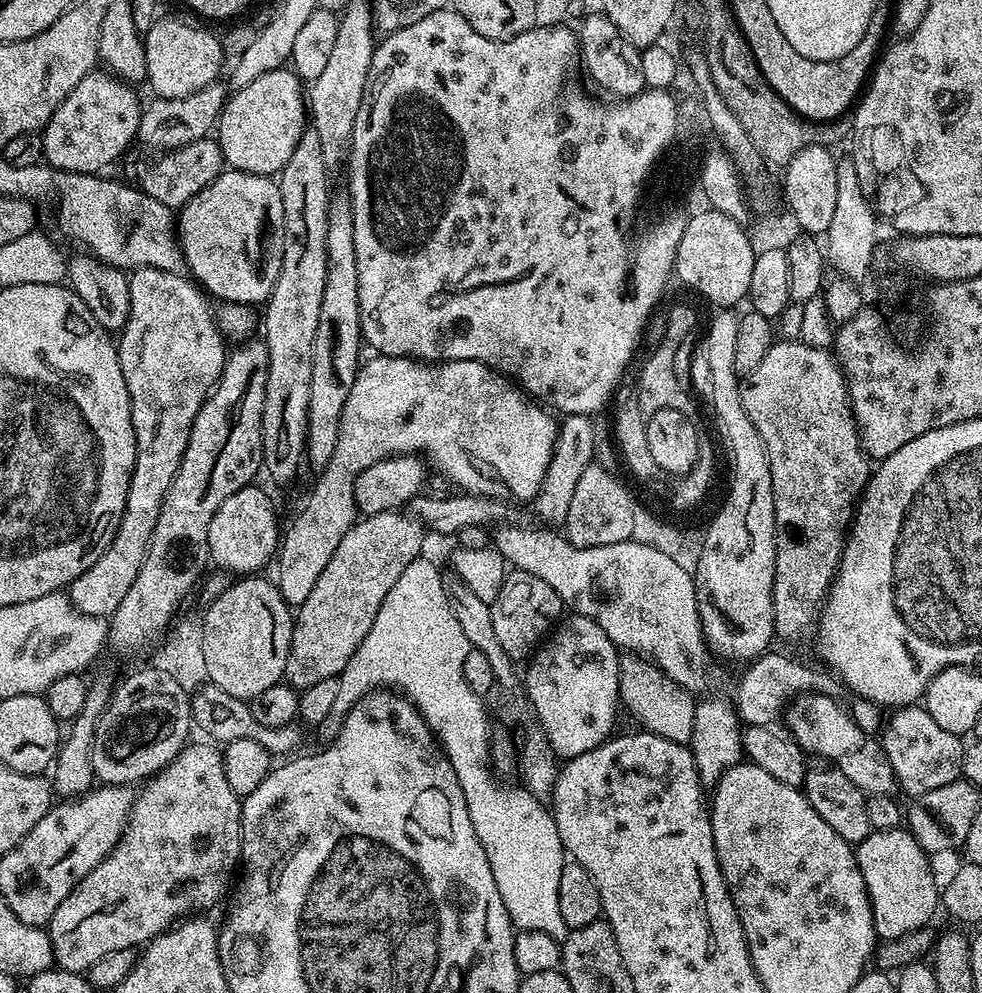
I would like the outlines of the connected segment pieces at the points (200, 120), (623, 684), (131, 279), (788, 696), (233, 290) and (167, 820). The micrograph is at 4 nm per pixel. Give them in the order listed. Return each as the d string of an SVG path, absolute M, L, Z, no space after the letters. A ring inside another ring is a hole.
M217 82L202 86L202 90L194 90L194 94L186 94L186 98L152 98L149 104L147 101L143 105L140 113L139 143L149 144L152 148L164 148L160 150L171 150L205 139L211 133L208 131L217 127L229 95L229 89Z
M635 654L621 655L620 698L643 731L670 738L670 742L691 745L697 701L693 693L671 680L651 659Z
M138 268L128 276L128 285L130 314L118 333L116 350L122 366L122 378L126 378L126 390L130 394L132 425L136 435L136 457L130 486L126 490L126 510L106 554L102 554L102 558L98 558L98 562L94 562L94 566L90 566L90 570L75 580L66 592L72 605L82 614L105 618L118 610L118 602L126 598L134 578L138 578L138 570L142 570L160 507L166 498L166 490L170 490L170 482L174 482L174 474L178 474L192 423L220 380L226 359L226 340L216 326L213 305L208 305L209 297L187 275L179 276L157 268Z
M769 650L763 656L751 661L736 684L734 707L737 716L745 725L775 724L783 717L787 707L796 697L807 692L817 692L827 696L839 697L842 684L831 671L819 672L816 668L807 668L788 656L779 656L776 650Z
M225 170L178 212L178 239L191 279L217 301L263 305L278 282L284 249L280 185L271 176Z
M192 742L181 748L177 756L166 767L160 769L143 785L145 788L137 793L128 824L124 827L122 838L116 843L114 850L102 862L98 862L98 866L94 866L94 870L90 870L90 874L86 874L86 878L82 878L82 882L78 882L78 886L74 886L74 890L70 890L70 894L62 902L62 906L58 906L58 910L54 910L54 914L46 925L46 931L52 943L52 958L56 968L84 974L87 973L90 966L94 966L94 962L98 962L98 958L103 958L105 954L114 954L114 950L126 950L127 948L139 949L155 936L167 932L177 922L191 917L193 914L203 913L200 912L203 908L214 907L223 898L228 883L231 880L233 883L238 872L238 865L241 863L240 810L242 800L241 797L234 794L234 790L230 790L230 782L226 782L223 751L215 743L203 743Z

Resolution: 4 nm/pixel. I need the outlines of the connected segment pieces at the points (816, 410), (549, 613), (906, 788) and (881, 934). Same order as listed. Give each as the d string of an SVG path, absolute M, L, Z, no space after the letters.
M777 339L773 343L770 354L766 354L766 358L762 358L758 370L754 370L750 375L743 377L740 385L740 397L750 422L754 422L754 426L762 438L764 448L768 452L768 463L772 466L772 497L774 498L774 514L776 515L776 569L774 570L774 590L772 591L774 622L776 623L775 639L777 641L785 640L788 644L796 644L799 640L811 641L815 637L816 629L820 623L820 609L840 565L840 556L844 552L848 530L852 527L852 517L856 514L860 498L864 495L864 488L868 484L870 457L860 447L860 431L856 428L856 419L852 417L852 404L848 400L848 384L844 381L844 371L836 363L835 355L829 349L806 346L801 344L799 339Z
M519 570L509 571L505 575L502 590L498 590L498 598L490 607L494 618L494 634L498 637L502 650L506 650L514 662L527 661L545 637L557 627L561 619L560 612L565 611L558 594L550 590L542 578L534 578L534 574Z
M922 706L897 708L889 716L892 717L889 720L887 717L882 728L882 743L901 793L909 792L909 797L915 798L961 779L966 747L961 737L950 734L950 730L942 730Z
M907 827L891 828L890 830L878 830L871 832L866 839L855 845L856 861L862 870L862 878L868 887L868 897L870 906L874 914L874 926L877 937L881 941L898 938L899 935L913 931L927 925L938 912L938 884L936 888L936 876L932 873L932 864L929 853L918 846L918 842L913 838Z

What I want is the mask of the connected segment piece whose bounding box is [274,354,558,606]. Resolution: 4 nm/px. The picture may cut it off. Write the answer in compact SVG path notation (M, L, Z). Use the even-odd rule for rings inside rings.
M379 354L371 358L373 360L365 359L359 365L346 406L342 406L338 442L334 446L334 454L330 454L330 462L319 469L317 476L320 477L312 493L305 498L300 513L289 524L287 521L280 538L278 555L274 560L274 583L289 606L299 606L310 598L310 590L314 590L322 570L326 570L326 562L330 562L334 550L338 550L338 542L342 542L346 530L356 523L358 513L354 502L354 482L366 466L374 466L374 462L391 456L423 454L427 463L433 469L436 467L439 475L446 477L455 487L456 484L460 487L457 489L461 493L491 496L494 500L505 502L535 500L550 466L555 450L557 417L547 407L525 395L507 376L473 360L425 362L414 360L411 356Z

